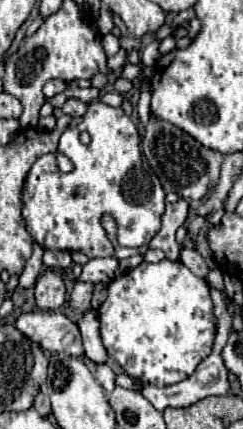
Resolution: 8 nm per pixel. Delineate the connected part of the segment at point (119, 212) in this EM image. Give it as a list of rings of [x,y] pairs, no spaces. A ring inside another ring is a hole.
[[[92,101],[92,103],[88,105],[88,111],[86,111],[82,123],[78,123],[76,127],[70,127],[70,129],[66,129],[66,131],[62,133],[56,153],[46,153],[46,155],[42,155],[42,157],[32,165],[32,169],[30,169],[30,173],[28,173],[28,179],[26,179],[26,185],[24,185],[24,191],[22,191],[22,203],[24,203],[24,207],[22,207],[22,217],[24,217],[24,225],[26,225],[28,233],[32,235],[32,239],[34,239],[42,249],[50,249],[50,251],[56,251],[56,249],[58,249],[58,251],[64,251],[64,249],[66,249],[66,251],[82,251],[82,253],[86,253],[90,259],[94,259],[94,257],[112,257],[112,255],[114,255],[114,245],[108,241],[108,237],[106,237],[106,233],[104,233],[104,229],[102,229],[102,225],[100,225],[100,217],[102,217],[104,213],[112,215],[112,217],[116,219],[116,223],[118,223],[118,245],[122,245],[122,247],[144,247],[144,245],[150,243],[150,239],[152,239],[152,237],[158,233],[158,229],[160,229],[160,217],[162,217],[162,213],[164,213],[164,203],[166,203],[166,199],[164,199],[164,191],[162,191],[162,185],[160,185],[156,173],[146,165],[146,161],[144,161],[144,157],[142,157],[142,151],[140,151],[140,135],[138,135],[138,131],[136,131],[136,125],[132,123],[132,119],[130,119],[122,109],[108,107],[108,105],[104,105],[102,101]],[[82,131],[86,131],[86,133],[90,135],[90,145],[82,145],[82,143],[80,143],[80,133],[82,133]],[[56,153],[64,153],[64,155],[74,163],[74,171],[72,171],[72,173],[62,173],[62,171],[58,169],[58,165],[56,165]]]

